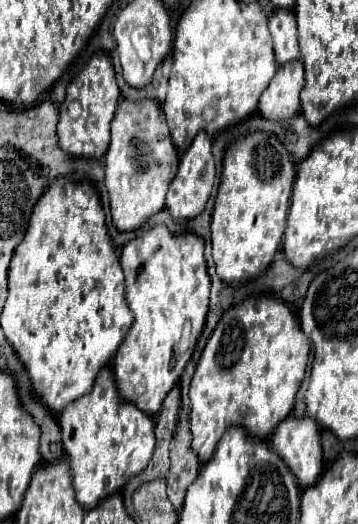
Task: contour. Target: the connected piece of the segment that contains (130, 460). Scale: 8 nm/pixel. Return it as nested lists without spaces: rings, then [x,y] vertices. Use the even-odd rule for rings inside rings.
[[[104,368],[90,394],[68,404],[58,418],[62,444],[72,472],[74,492],[82,508],[96,508],[100,500],[118,492],[132,476],[140,474],[156,448],[154,420],[130,402],[122,402],[114,384],[114,376]]]

